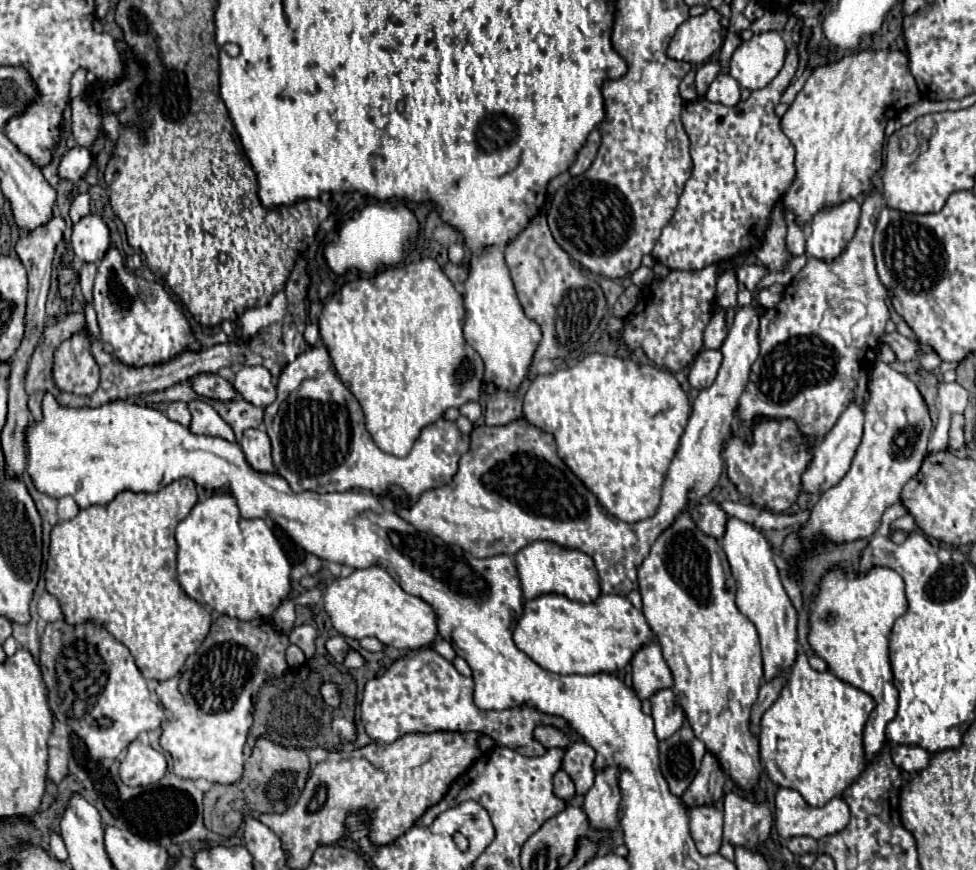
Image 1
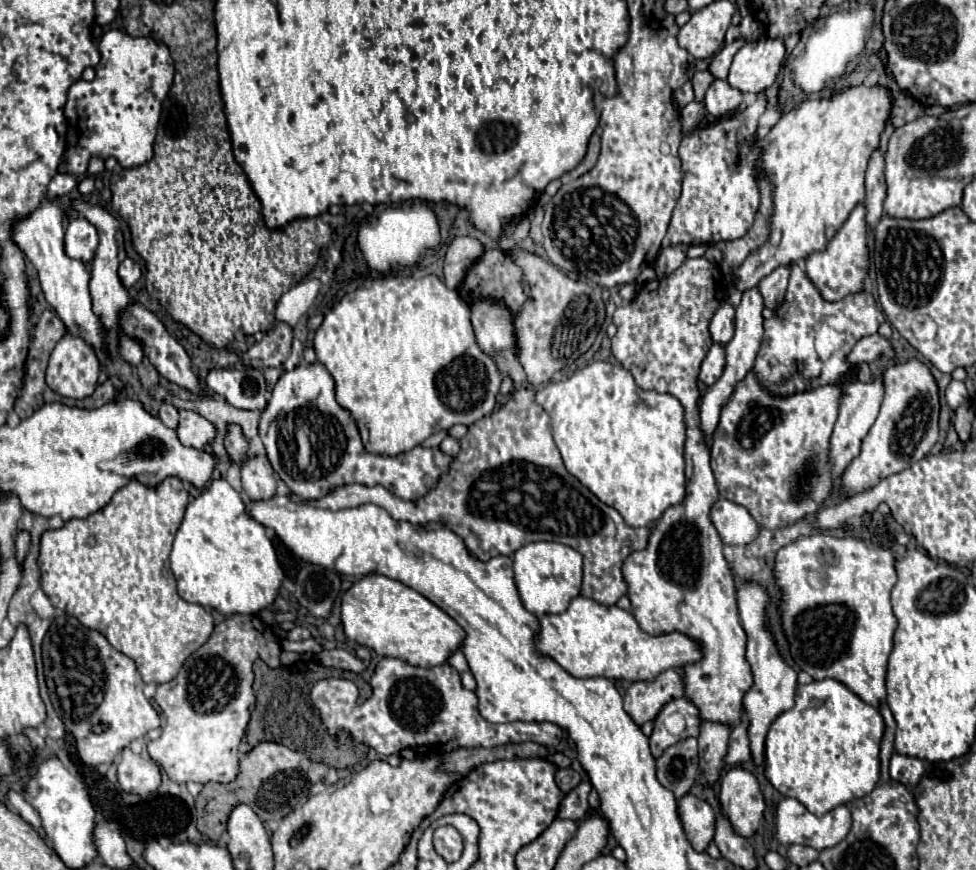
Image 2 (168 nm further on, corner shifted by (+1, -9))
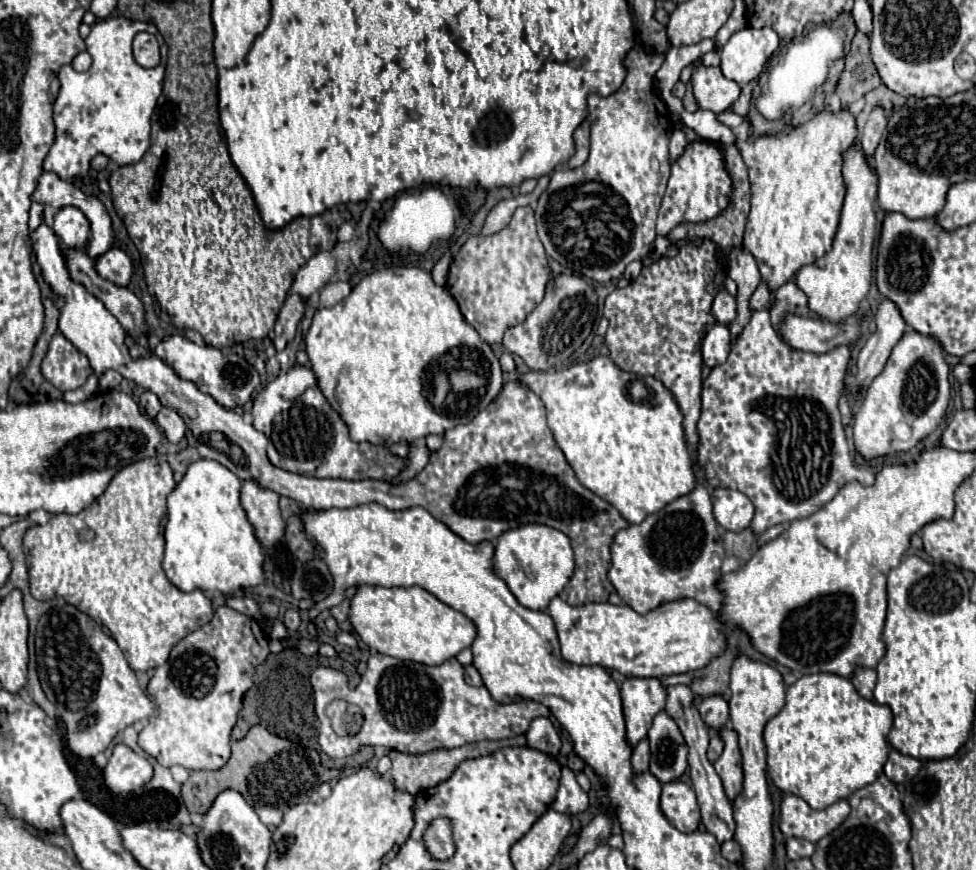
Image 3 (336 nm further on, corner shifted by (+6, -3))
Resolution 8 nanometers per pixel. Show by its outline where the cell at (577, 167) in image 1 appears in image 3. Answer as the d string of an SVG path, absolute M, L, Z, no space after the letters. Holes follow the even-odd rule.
M584 121L576 133L574 133L574 141L576 141L576 153L574 157L568 161L568 167L580 167L586 159L588 159L588 151L590 151L590 121Z

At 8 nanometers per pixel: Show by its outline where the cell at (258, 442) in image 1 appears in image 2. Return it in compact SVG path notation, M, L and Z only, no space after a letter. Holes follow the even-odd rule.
M253 455L241 467L243 491L249 501L267 501L275 497L275 473L263 455Z

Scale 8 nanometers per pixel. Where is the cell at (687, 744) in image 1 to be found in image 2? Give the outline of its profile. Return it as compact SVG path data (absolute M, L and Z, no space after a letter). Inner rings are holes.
M687 737L663 751L663 755L657 759L657 779L663 787L673 791L677 799L681 799L685 793L689 793L691 785L697 777L697 739Z

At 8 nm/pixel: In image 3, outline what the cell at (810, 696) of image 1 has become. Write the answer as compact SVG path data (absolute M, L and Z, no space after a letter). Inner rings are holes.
M834 673L804 675L804 677L800 677L796 683L792 683L792 685L788 687L788 691L786 691L786 705L782 707L782 711L780 711L776 717L772 717L772 719L766 723L764 743L766 743L766 751L768 751L768 775L770 775L770 779L774 781L774 785L776 785L778 789L782 789L784 793L792 793L792 795L802 797L812 809L826 809L828 805L832 805L832 803L836 803L836 801L840 801L840 799L850 797L854 791L858 791L858 787L864 787L866 783L874 783L874 779L878 777L878 773L882 771L882 767L884 767L884 763L886 763L886 755L888 755L886 737L888 737L890 727L892 727L892 711L890 711L886 705L878 705L878 703L872 703L872 701L860 697L850 679L840 677L840 675L834 675Z

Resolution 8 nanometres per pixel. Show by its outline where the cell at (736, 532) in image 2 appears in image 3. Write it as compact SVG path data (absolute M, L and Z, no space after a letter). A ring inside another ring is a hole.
M722 487L714 489L712 505L718 525L722 525L726 531L740 533L750 527L754 517L754 505L744 493Z

